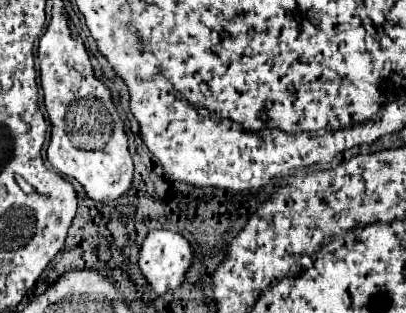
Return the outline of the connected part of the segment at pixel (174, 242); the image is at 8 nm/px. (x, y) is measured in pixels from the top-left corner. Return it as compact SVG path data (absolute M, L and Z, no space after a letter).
M151 231L139 251L139 267L157 295L181 287L191 263L191 243L173 231Z

